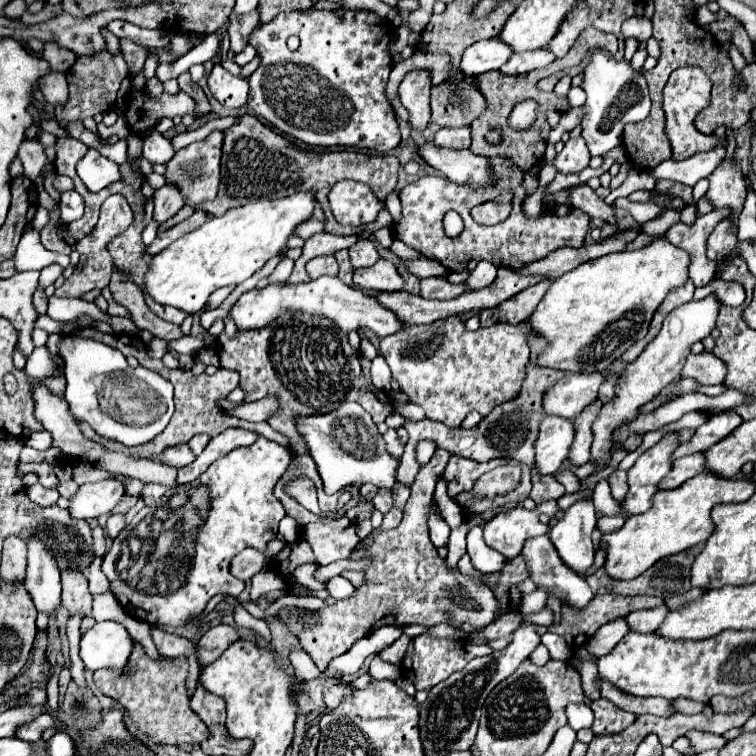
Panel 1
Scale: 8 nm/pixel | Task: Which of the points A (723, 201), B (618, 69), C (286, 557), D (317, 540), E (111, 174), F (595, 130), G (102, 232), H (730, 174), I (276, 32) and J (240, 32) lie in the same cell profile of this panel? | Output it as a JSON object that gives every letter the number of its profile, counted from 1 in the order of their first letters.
{"A":1,"B":2,"C":3,"D":4,"E":5,"F":2,"G":6,"H":1,"I":7,"J":8}

